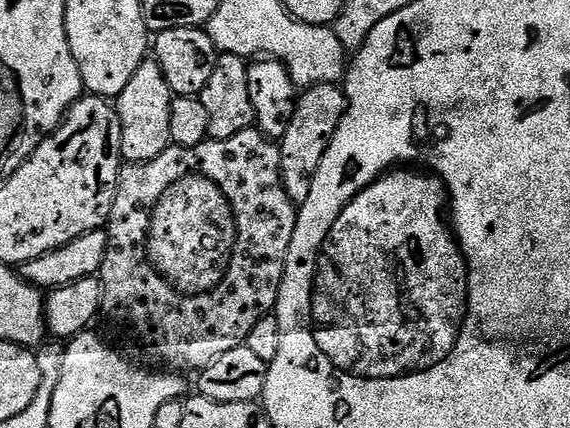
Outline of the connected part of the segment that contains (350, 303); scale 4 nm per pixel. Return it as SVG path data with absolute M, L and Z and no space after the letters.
M393 159L393 163L385 163L365 187L357 187L357 191L341 203L341 211L333 215L325 239L321 239L317 251L313 251L313 279L309 279L309 335L313 335L313 347L317 347L321 359L325 359L337 375L345 375L345 379L357 379L357 383L401 383L401 379L429 375L429 371L437 371L437 367L445 367L445 363L453 359L453 351L461 347L461 335L465 335L465 327L469 327L469 311L473 311L473 267L469 267L469 251L465 251L461 231L457 231L457 207L453 207L453 187L449 187L449 179L445 179L429 159Z

